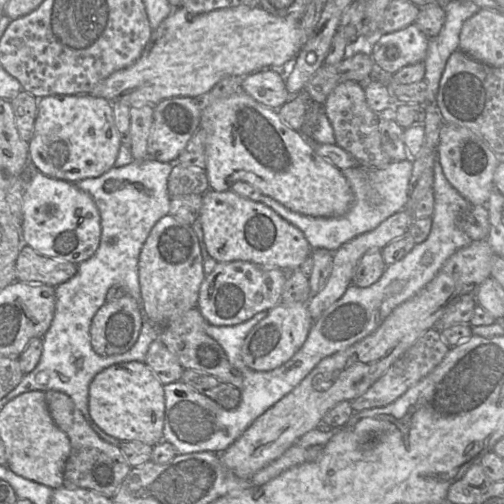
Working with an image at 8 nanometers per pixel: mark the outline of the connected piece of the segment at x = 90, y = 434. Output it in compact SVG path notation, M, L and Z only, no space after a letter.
M48 390L45 392L45 398L51 418L68 436L70 442L70 454L65 464L63 486L68 489L90 489L112 498L132 468L120 447L104 441L67 394Z

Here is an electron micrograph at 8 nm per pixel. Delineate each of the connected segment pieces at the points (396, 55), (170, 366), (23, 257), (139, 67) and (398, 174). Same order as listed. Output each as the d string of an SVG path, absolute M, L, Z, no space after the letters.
M413 23L401 30L384 34L372 45L372 59L390 74L403 67L424 62L429 38Z
M160 340L150 344L144 363L163 385L179 381L184 372L177 357Z
M23 245L16 261L16 278L30 284L56 287L71 279L77 269L74 263L43 256L32 247Z
M238 6L203 14L191 14L177 7L153 30L138 60L100 81L89 95L129 106L156 105L174 97L199 99L226 76L245 77L263 69L283 67L300 50L300 20L274 16L259 6Z
M413 159L391 162L382 169L356 165L342 170L353 193L353 203L348 212L340 217L311 217L293 212L276 200L262 196L261 203L274 210L284 220L297 227L313 249L323 248L335 252L343 244L356 236L369 232L379 226L388 217L407 207L408 186L413 170Z

